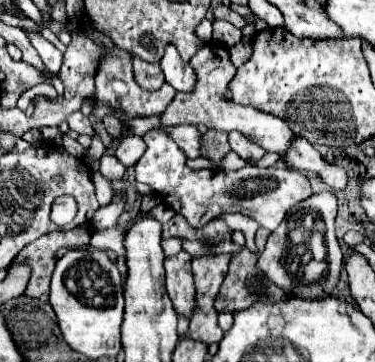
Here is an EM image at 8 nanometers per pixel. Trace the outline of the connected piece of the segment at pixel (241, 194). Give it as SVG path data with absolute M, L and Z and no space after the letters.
M152 129L144 135L146 151L134 165L136 181L150 185L158 195L164 197L176 213L180 213L192 229L202 229L208 221L224 213L242 213L258 221L264 229L274 231L284 219L286 211L312 195L310 181L288 167L242 167L238 171L212 171L212 169L190 169L186 155L162 129Z

